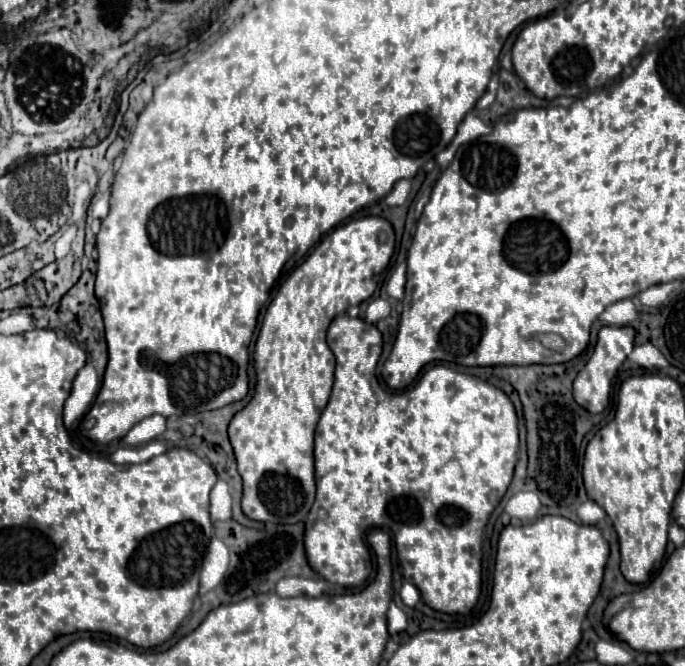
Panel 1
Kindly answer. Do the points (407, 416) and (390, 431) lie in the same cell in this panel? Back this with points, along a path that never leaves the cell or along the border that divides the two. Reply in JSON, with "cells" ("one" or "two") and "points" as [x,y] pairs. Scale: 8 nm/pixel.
{"cells":"one","points":[[380,429]]}

